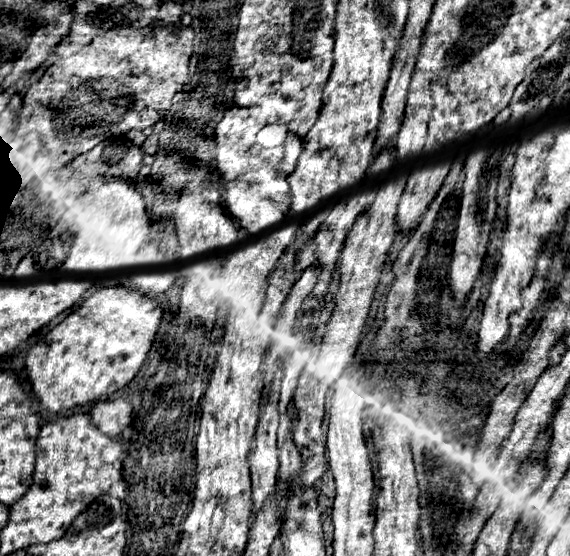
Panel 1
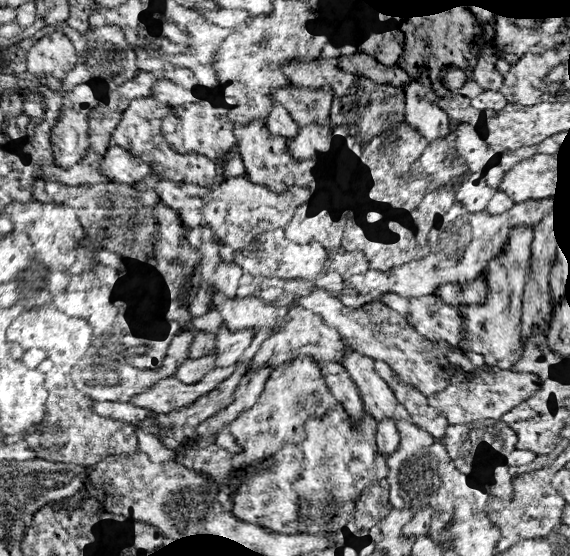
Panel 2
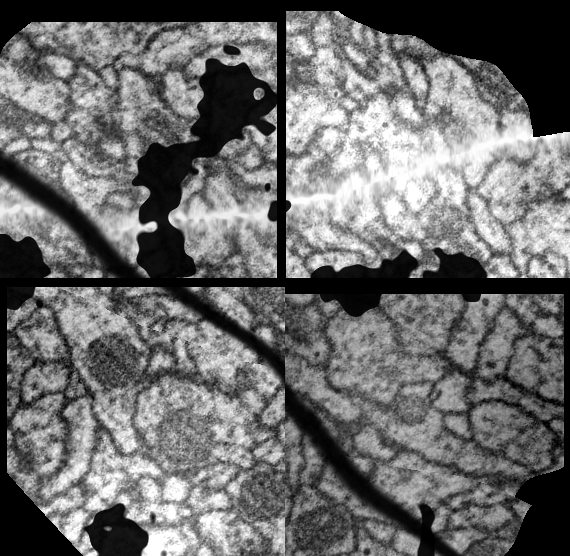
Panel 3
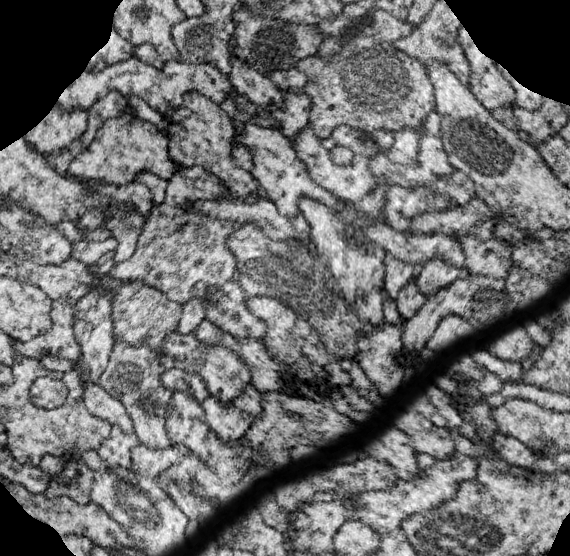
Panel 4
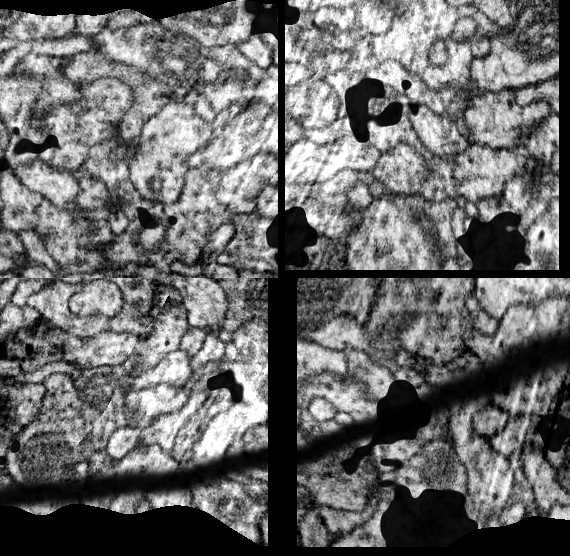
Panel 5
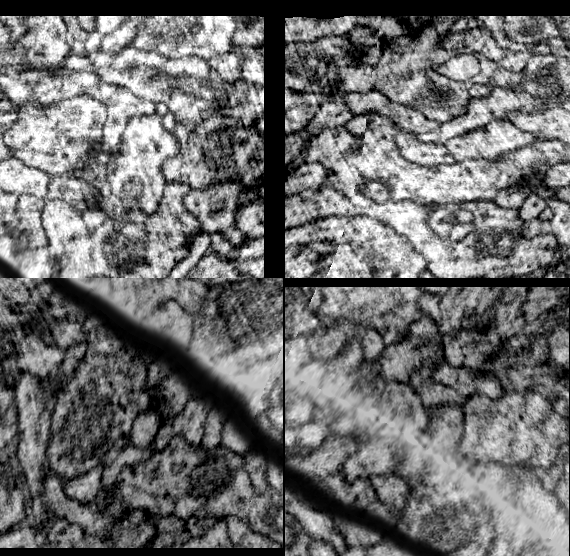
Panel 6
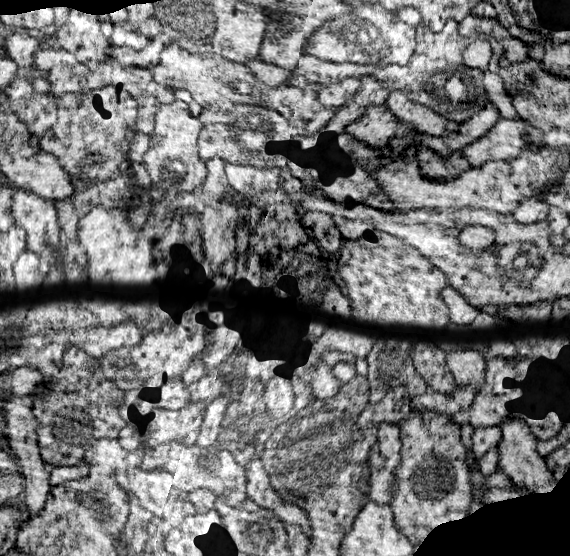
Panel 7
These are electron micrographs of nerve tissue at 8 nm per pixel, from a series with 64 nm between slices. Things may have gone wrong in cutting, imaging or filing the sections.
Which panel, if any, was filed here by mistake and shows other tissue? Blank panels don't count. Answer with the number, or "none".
1

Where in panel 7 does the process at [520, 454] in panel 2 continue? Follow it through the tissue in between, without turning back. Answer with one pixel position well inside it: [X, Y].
[483, 438]

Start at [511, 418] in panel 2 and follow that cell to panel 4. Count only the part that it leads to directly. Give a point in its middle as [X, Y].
[145, 52]

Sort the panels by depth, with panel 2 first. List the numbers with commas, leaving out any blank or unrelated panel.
2, 3, 4, 5, 6, 7

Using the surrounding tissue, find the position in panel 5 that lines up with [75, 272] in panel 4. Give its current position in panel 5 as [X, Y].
[487, 183]

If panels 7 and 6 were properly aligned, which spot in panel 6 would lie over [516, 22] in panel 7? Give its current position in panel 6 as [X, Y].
[506, 41]

